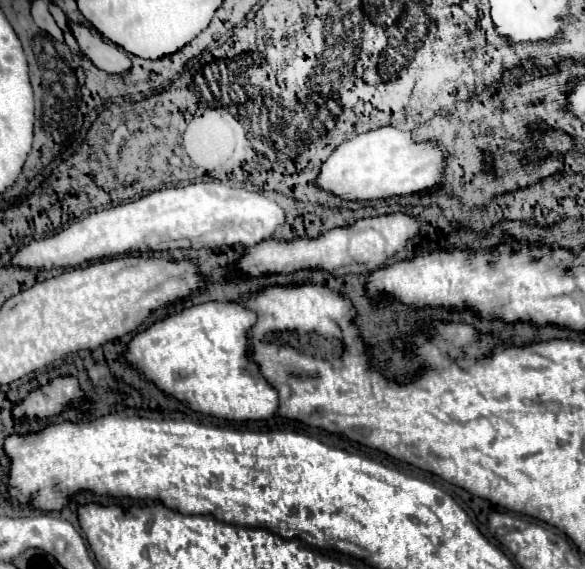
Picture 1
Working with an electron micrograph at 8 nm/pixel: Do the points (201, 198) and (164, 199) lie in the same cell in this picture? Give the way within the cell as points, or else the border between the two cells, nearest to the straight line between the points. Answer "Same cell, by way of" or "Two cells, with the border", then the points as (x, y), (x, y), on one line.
Same cell, by way of (183, 201)

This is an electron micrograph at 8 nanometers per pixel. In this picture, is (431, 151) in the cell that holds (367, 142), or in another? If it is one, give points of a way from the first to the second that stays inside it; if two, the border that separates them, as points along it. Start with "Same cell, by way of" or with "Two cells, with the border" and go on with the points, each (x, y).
Same cell, by way of (399, 153)

